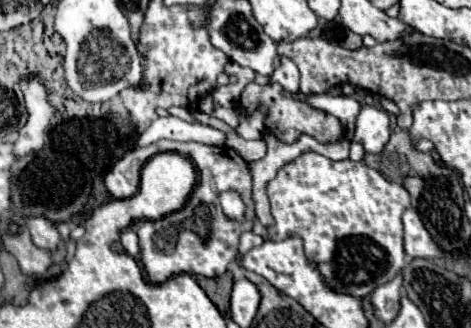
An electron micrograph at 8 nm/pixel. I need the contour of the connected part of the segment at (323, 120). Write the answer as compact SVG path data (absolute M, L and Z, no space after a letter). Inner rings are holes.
M248 83L242 91L242 97L240 97L240 107L244 107L246 113L254 111L254 107L258 103L264 103L268 105L268 117L266 117L266 129L276 135L282 143L294 143L300 135L310 135L314 137L316 141L320 143L336 143L344 137L344 129L342 129L342 123L332 117L332 115L326 115L324 111L318 111L318 109L312 109L308 103L304 101L296 101L292 97L284 97L282 95L282 87L278 83L272 83L272 85L256 85L256 83Z

